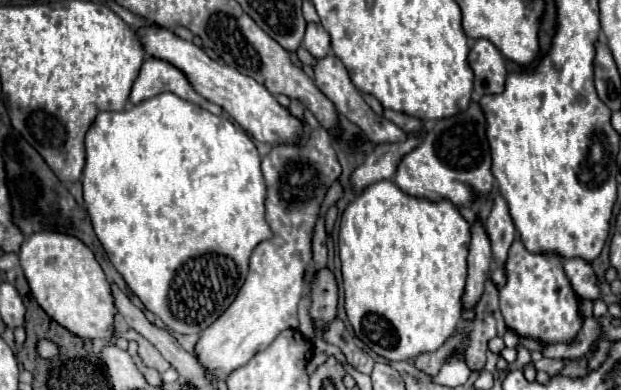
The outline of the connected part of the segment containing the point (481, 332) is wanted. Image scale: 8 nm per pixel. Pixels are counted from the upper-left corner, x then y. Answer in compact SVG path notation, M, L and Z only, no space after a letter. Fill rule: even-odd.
M488 278L486 280L486 286L484 286L484 294L480 296L480 300L474 304L472 312L474 312L474 318L470 320L462 320L456 328L456 332L436 350L436 352L430 352L430 354L420 354L416 360L414 360L414 366L422 372L428 372L428 374L438 374L438 370L442 368L442 364L454 354L454 352L462 352L464 358L466 358L466 364L472 368L472 370L482 370L484 368L484 362L486 362L486 350L488 350L488 340L494 338L494 336L504 336L506 332L506 324L504 324L504 318L500 314L500 306L498 306L498 288L492 284L492 280Z

